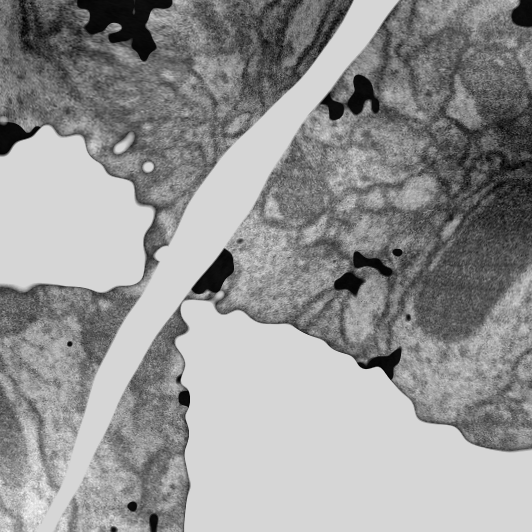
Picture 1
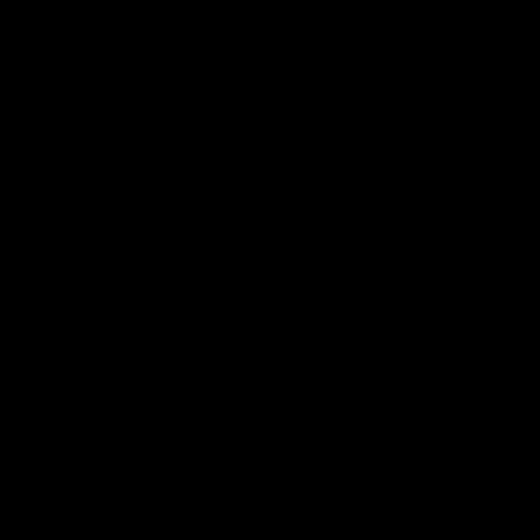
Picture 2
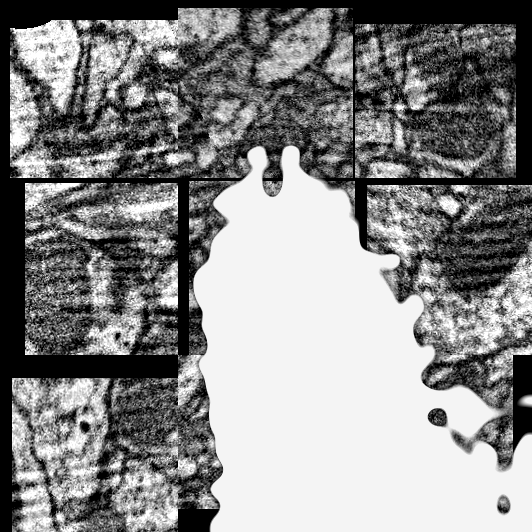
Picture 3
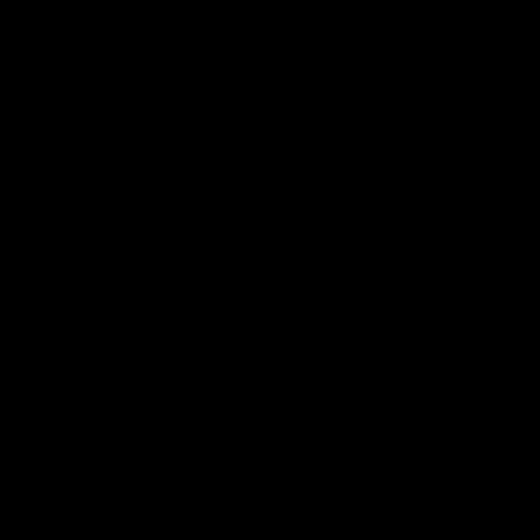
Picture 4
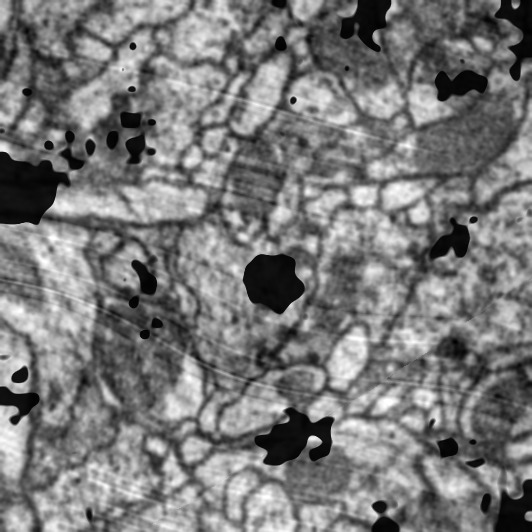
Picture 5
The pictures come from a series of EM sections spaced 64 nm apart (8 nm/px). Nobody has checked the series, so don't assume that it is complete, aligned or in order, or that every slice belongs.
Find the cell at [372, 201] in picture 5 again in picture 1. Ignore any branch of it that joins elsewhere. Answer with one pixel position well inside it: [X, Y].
[373, 200]

